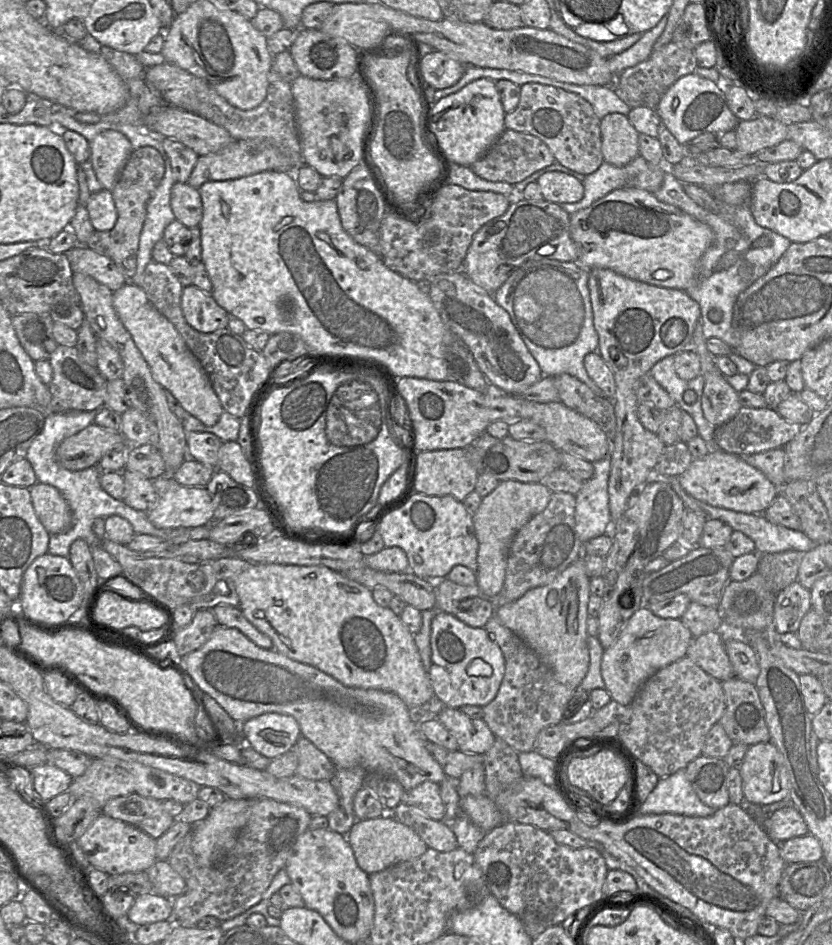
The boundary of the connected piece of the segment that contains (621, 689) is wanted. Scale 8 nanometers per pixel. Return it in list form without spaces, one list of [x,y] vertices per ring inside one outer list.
[[[647,606],[638,609],[626,622],[616,642],[604,650],[601,675],[611,699],[629,706],[648,678],[686,656],[693,638],[681,619],[658,617]]]

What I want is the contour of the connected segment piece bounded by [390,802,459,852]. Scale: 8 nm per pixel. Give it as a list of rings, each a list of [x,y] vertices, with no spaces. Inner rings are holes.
[[[405,802],[390,812],[399,822],[413,829],[429,848],[449,852],[459,847],[449,823],[433,820]]]

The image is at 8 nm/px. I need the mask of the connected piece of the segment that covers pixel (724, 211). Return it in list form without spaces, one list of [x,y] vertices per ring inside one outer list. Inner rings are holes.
[[[669,171],[664,176],[662,187],[654,195],[661,202],[681,209],[713,230],[714,240],[699,261],[695,284],[689,286],[685,292],[699,304],[702,329],[703,322],[705,322],[706,339],[719,338],[733,350],[738,346],[738,339],[734,336],[731,326],[733,306],[737,297],[757,279],[765,275],[792,242],[788,238],[758,225],[748,204],[732,206],[718,202],[720,203],[719,213],[702,208],[685,193],[684,184]],[[762,235],[769,237],[769,246],[756,246],[756,240]],[[711,310],[721,311],[722,318],[718,323],[709,319],[708,313]]]

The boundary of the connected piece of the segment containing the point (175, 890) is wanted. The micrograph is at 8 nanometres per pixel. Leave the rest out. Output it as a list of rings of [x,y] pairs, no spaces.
[[[157,860],[147,871],[153,885],[153,893],[168,899],[174,899],[186,890],[184,879],[166,860]]]

